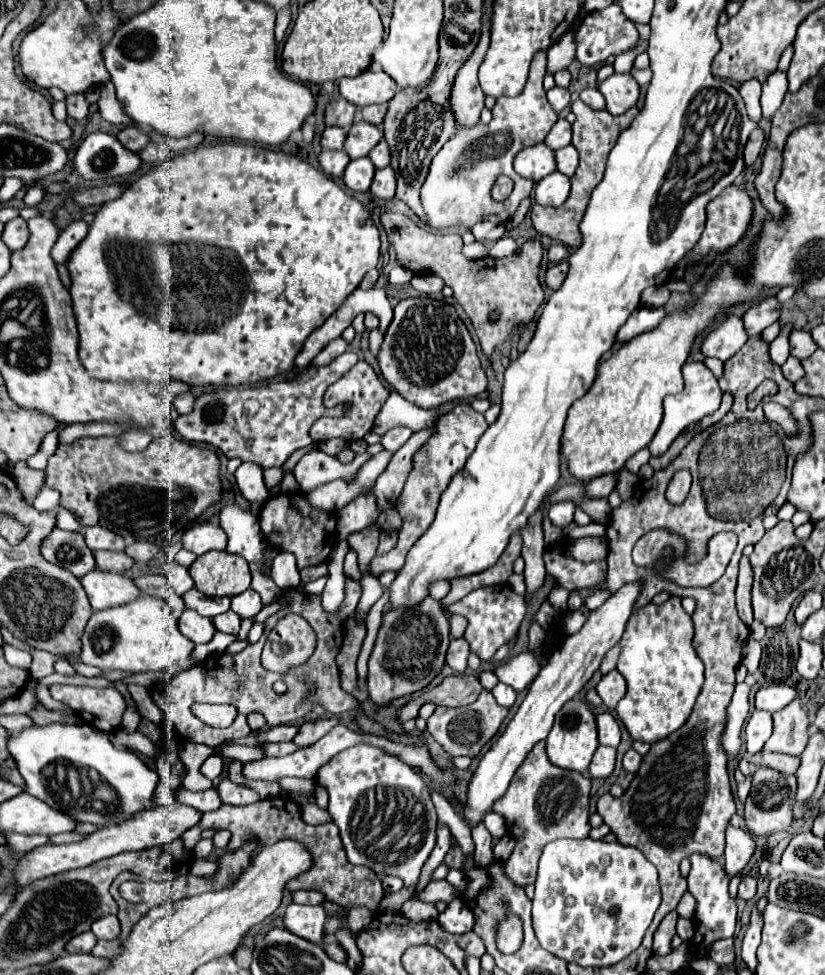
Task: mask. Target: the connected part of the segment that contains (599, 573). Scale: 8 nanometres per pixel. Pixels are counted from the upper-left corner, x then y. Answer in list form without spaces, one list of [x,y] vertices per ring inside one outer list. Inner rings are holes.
[[[563,538],[545,550],[547,574],[555,580],[555,588],[565,588],[569,592],[603,588],[607,578],[607,560],[583,562],[573,558],[569,554],[573,542],[573,538]]]

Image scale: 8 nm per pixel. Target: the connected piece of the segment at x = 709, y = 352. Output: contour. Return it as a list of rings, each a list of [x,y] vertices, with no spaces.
[[[727,314],[705,336],[701,350],[705,356],[713,356],[713,358],[719,358],[721,362],[727,362],[741,350],[747,338],[749,334],[743,328],[743,320],[739,320],[735,314]]]

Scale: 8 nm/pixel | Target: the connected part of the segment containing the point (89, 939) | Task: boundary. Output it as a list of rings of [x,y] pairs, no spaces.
[[[83,932],[83,934],[75,936],[75,938],[65,946],[65,950],[67,950],[69,954],[77,954],[77,952],[91,952],[95,944],[97,944],[97,938],[93,936],[93,932]]]

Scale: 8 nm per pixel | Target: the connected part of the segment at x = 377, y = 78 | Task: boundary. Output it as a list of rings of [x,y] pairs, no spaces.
[[[365,70],[355,78],[341,78],[337,86],[339,86],[339,94],[359,108],[369,104],[389,102],[397,92],[395,80],[383,70],[379,72]]]

